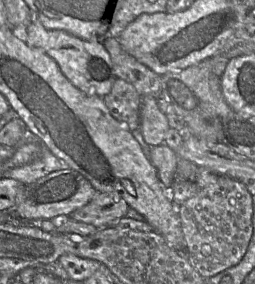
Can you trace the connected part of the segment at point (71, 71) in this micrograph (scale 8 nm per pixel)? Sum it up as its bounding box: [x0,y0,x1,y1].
[25,18,116,97]

